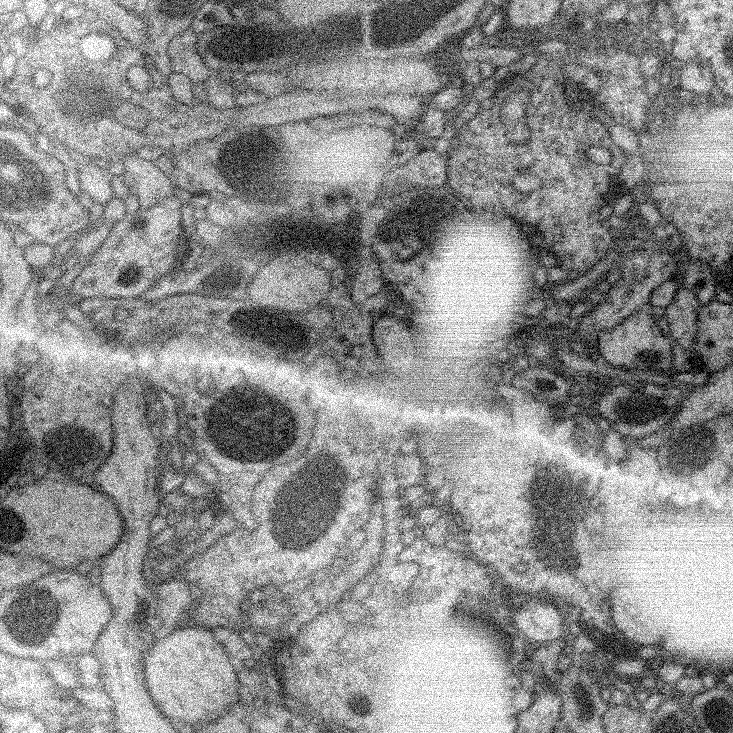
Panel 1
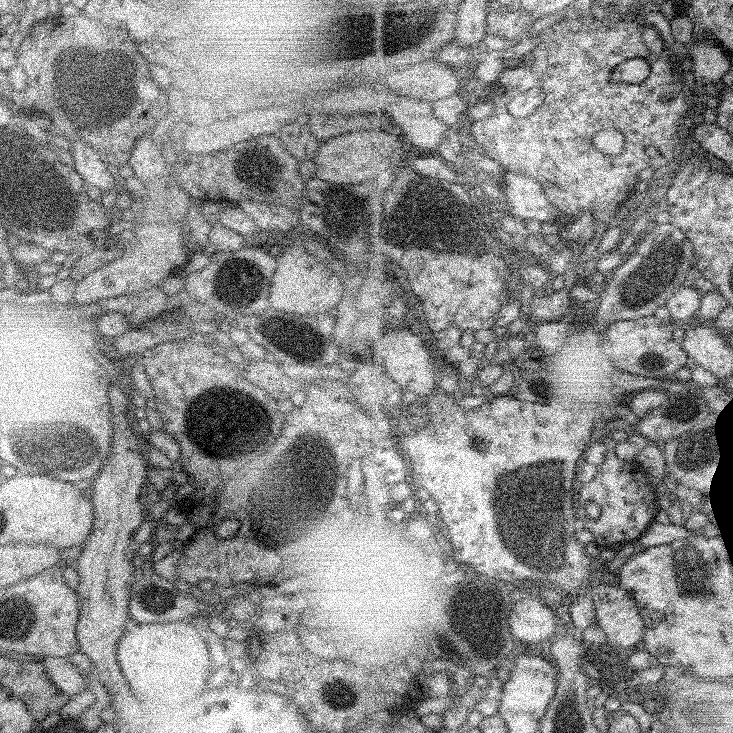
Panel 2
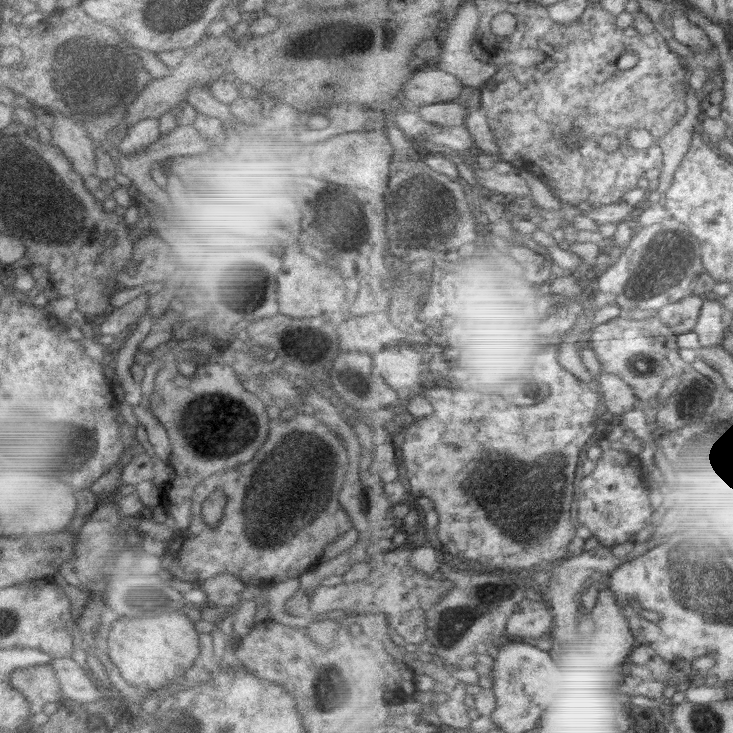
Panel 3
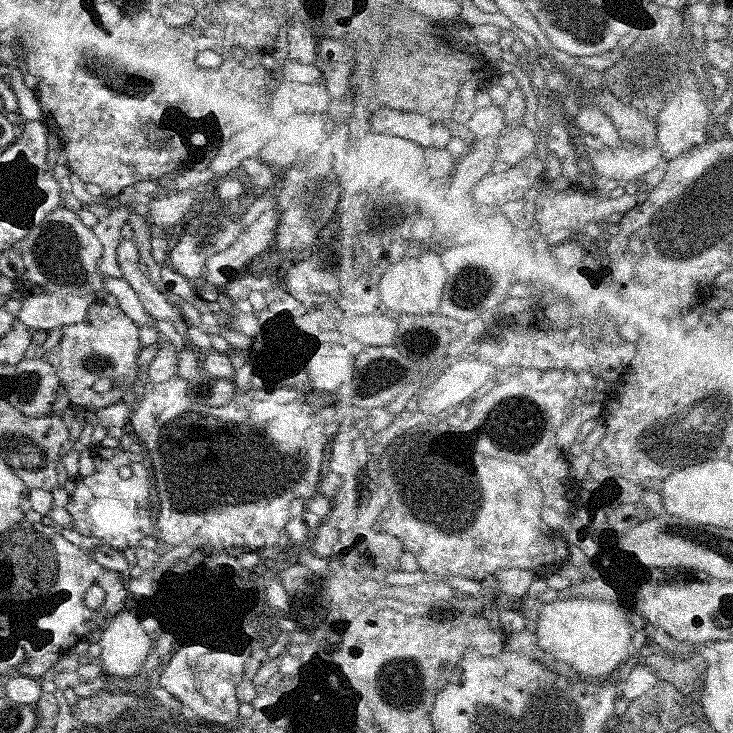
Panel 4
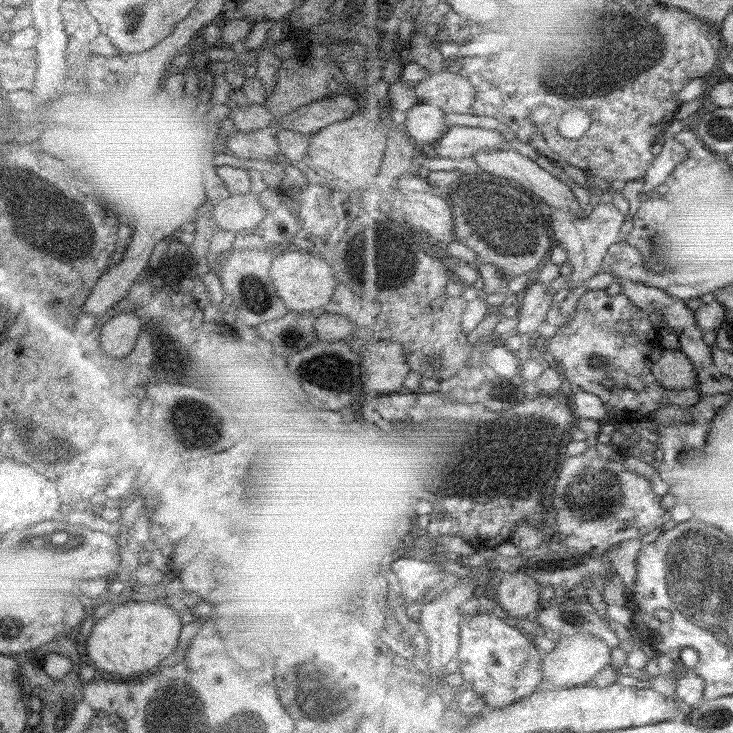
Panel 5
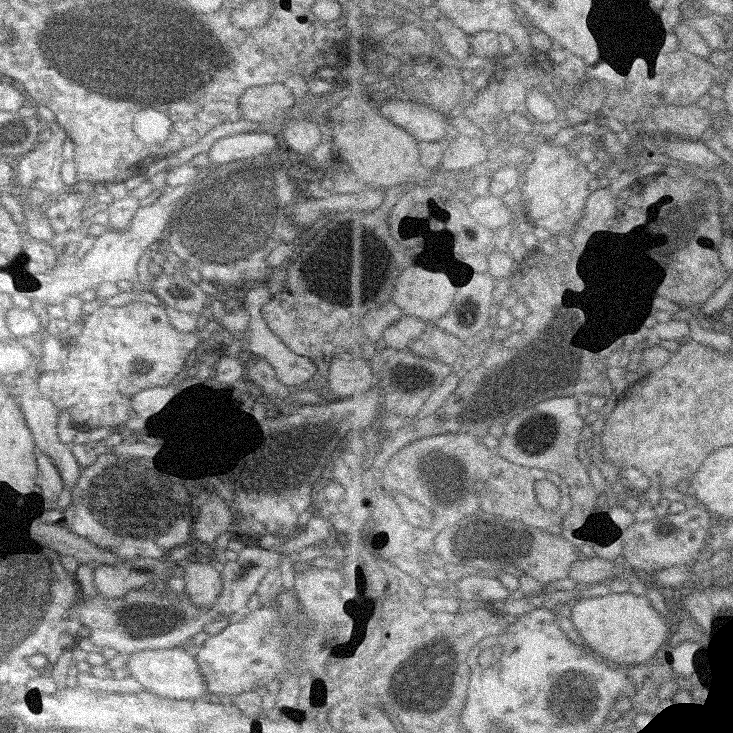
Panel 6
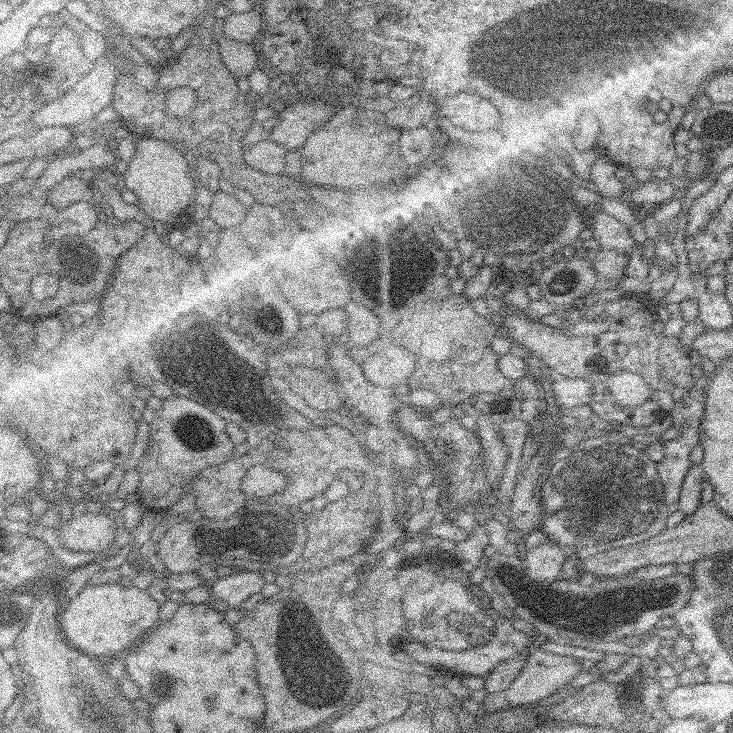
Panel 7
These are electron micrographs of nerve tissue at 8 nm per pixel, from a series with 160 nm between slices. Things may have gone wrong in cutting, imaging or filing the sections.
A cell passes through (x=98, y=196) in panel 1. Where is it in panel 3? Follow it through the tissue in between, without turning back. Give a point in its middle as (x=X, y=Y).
(x=68, y=137)

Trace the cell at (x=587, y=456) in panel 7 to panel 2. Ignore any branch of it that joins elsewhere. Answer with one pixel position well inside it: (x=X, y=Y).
(x=628, y=503)

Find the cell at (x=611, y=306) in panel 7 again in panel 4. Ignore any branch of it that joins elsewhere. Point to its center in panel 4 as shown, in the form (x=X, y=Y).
(x=103, y=345)

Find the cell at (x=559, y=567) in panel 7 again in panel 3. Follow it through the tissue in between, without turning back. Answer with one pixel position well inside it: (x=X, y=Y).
(x=532, y=618)

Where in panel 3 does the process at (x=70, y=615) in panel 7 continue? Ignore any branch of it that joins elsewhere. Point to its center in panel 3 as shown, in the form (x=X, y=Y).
(x=149, y=653)

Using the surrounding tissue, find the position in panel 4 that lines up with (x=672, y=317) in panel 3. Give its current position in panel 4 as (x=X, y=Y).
(x=52, y=313)

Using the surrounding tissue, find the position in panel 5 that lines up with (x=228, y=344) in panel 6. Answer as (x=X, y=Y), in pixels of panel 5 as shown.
(x=497, y=337)

